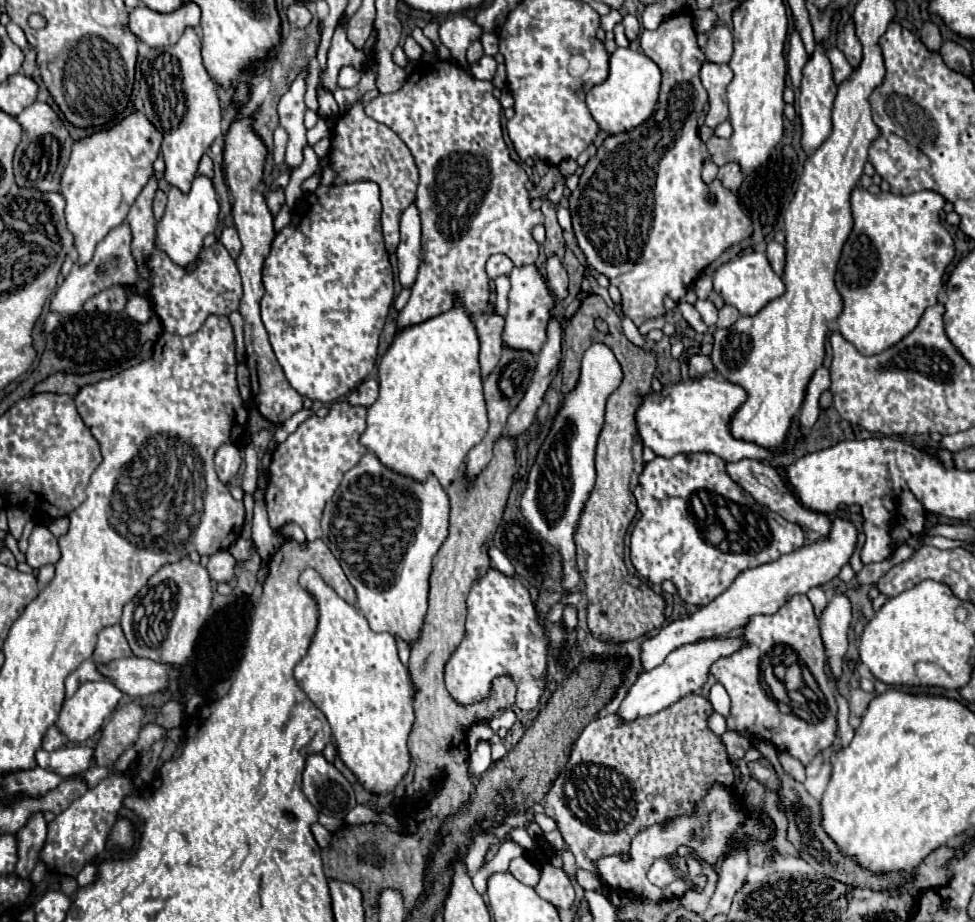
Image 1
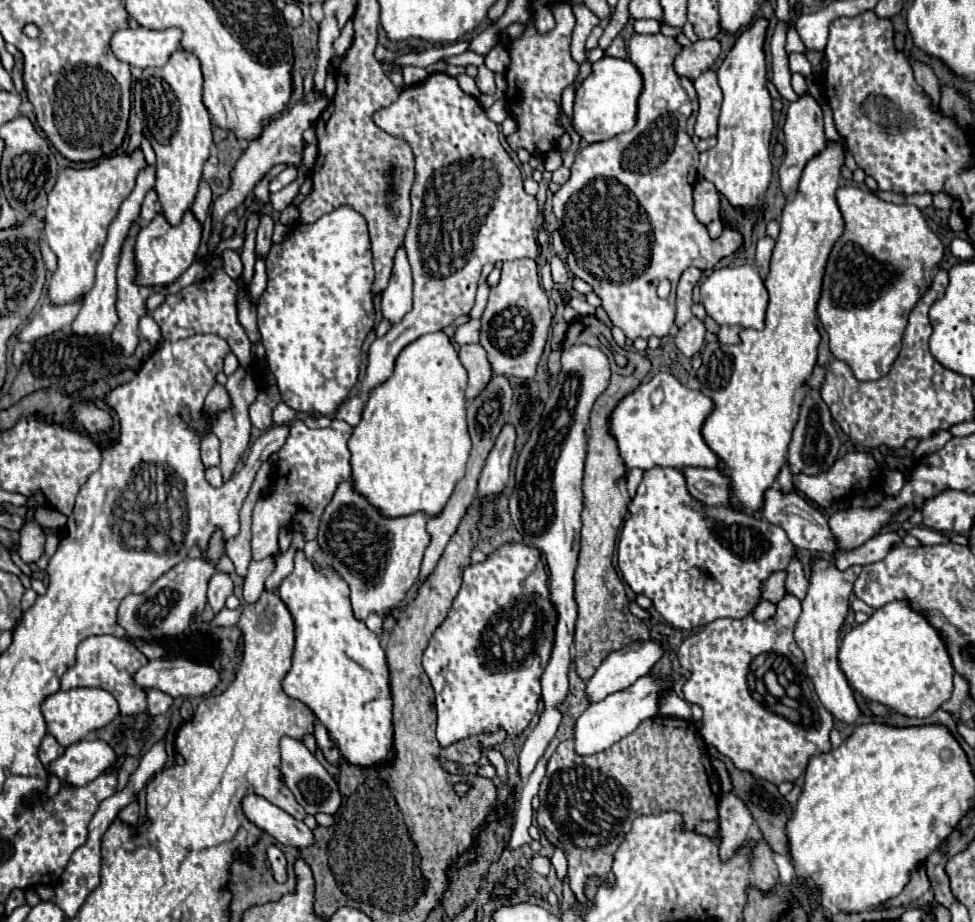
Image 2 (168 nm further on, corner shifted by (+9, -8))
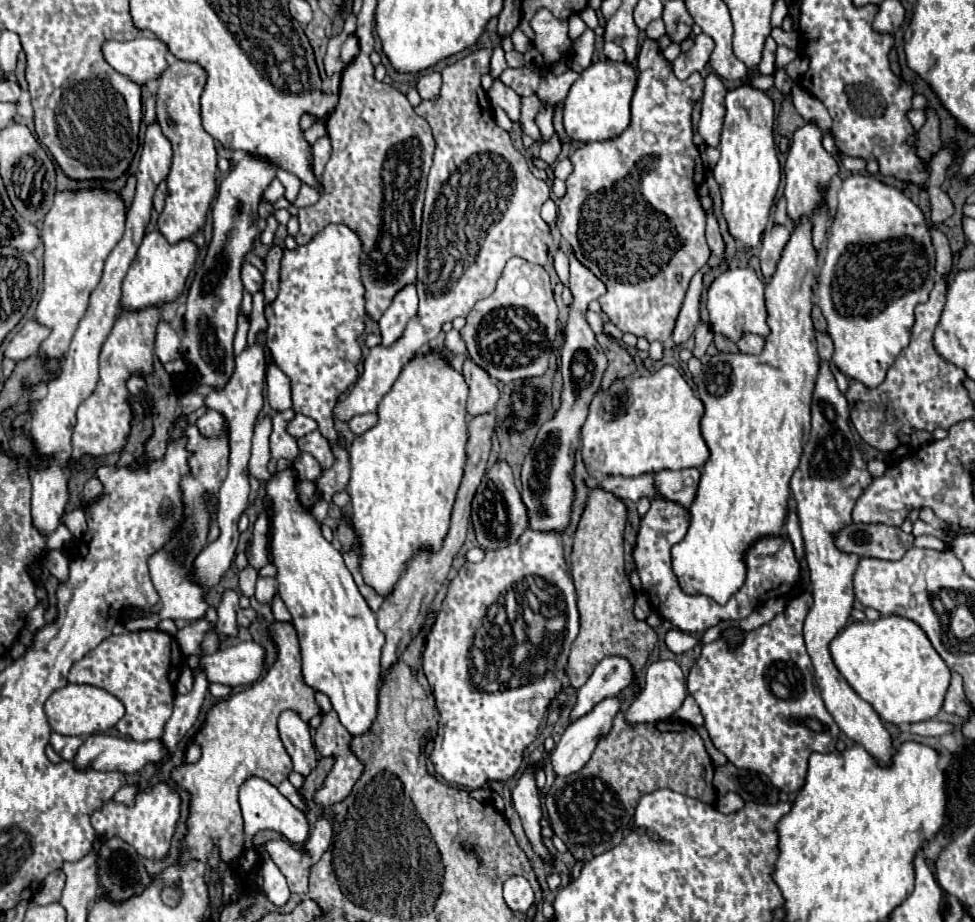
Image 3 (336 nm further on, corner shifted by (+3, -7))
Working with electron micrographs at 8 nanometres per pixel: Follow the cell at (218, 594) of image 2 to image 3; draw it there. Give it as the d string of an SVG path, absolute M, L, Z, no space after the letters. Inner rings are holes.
M225 589L221 595L221 603L217 607L217 629L227 637L233 637L237 633L237 621L235 621L237 609L239 609L239 595L233 589Z

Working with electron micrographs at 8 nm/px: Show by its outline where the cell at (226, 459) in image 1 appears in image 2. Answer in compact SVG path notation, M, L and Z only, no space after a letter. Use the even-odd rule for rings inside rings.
M207 432L201 438L201 460L203 460L205 468L217 466L217 462L221 462L221 458L219 458L219 438L213 432Z

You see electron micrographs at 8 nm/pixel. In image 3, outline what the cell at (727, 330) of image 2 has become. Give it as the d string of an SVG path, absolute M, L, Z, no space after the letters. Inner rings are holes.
M745 333L739 341L737 341L737 347L739 347L739 351L741 353L753 353L753 355L757 355L757 353L761 353L761 349L763 349L763 337L761 335L753 335L753 333Z

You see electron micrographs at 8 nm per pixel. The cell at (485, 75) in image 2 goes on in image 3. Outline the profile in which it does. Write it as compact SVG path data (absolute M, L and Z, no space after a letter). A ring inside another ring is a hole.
M493 79L493 85L491 85L491 89L487 91L487 95L489 95L489 99L491 99L493 105L501 107L501 109L509 115L511 121L519 121L521 97L519 97L513 89L509 89L507 85L503 85L501 79Z

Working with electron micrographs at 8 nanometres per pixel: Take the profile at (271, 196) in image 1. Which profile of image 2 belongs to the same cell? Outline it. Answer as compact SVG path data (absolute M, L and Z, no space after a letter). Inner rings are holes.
M263 216L257 228L257 246L255 246L255 254L257 258L267 258L273 242L271 242L271 234L273 234L273 220L269 216Z

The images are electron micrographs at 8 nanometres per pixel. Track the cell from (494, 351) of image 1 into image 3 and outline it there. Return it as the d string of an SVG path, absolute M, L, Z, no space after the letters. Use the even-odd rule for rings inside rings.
M471 357L465 359L463 363L463 375L469 385L469 399L467 399L467 411L471 415L481 415L489 413L495 409L497 399L499 399L499 389L495 381L489 377L485 369L479 369Z

